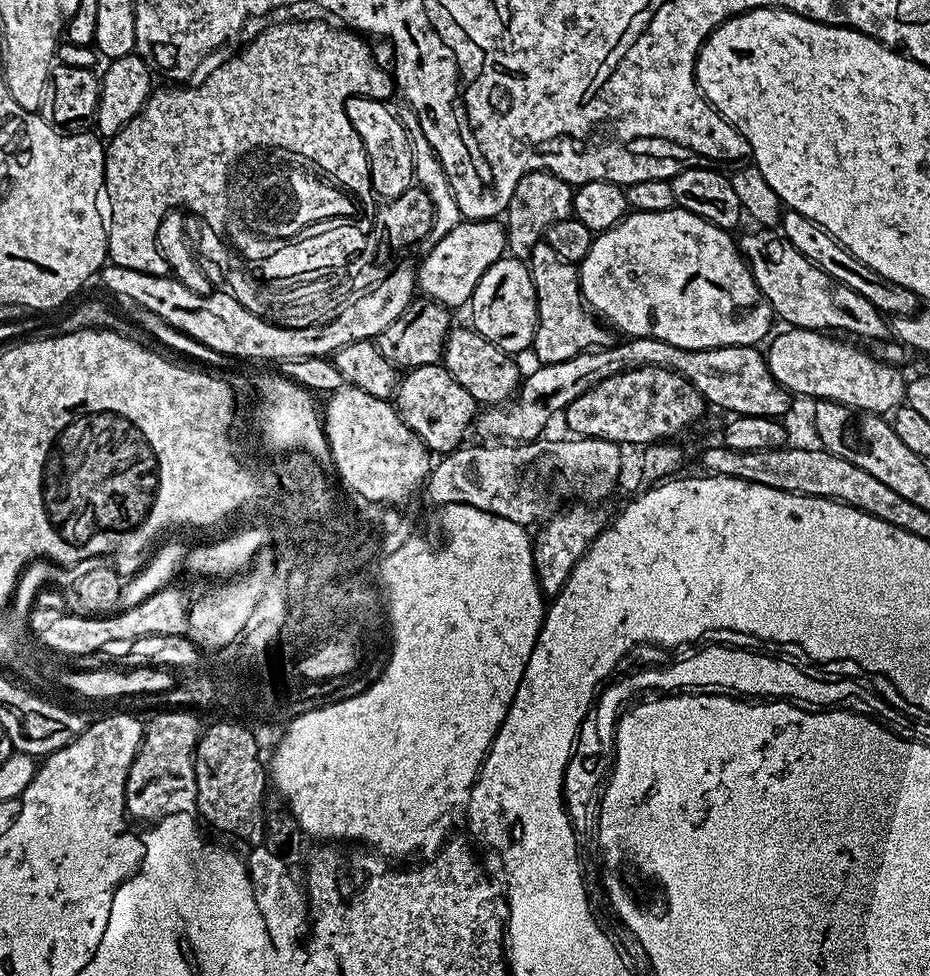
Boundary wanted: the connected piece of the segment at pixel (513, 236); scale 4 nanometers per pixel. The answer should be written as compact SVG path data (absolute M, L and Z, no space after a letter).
M531 172L526 174L514 186L514 194L510 194L506 213L506 248L513 257L527 258L531 256L534 246L538 246L547 237L550 226L562 222L573 215L573 185L566 183L549 172Z

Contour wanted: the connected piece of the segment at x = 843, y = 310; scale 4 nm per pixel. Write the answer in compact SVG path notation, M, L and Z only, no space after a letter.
M756 231L760 232L748 232L744 237L739 237L740 250L748 261L748 268L752 272L754 282L758 282L758 290L762 290L762 294L770 302L773 313L779 319L781 316L786 322L785 325L794 328L810 328L813 332L827 333L829 330L836 334L849 332L852 336L861 336L864 340L872 340L871 342L884 342L889 339L890 322L884 313L878 310L878 306L862 298L862 294L850 290L850 286L842 286L842 282L830 278L826 270L811 264L806 257L798 254L798 250L794 250L794 246L790 246L790 242L785 240L779 231Z

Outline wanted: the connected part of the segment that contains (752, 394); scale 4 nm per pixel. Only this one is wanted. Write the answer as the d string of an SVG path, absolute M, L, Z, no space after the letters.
M649 336L621 339L611 346L580 352L566 362L540 364L523 377L515 397L499 406L488 406L477 415L474 432L492 442L531 442L545 435L544 427L552 416L559 417L564 409L586 390L590 390L614 374L635 368L665 368L676 372L702 394L712 407L736 416L771 416L784 418L792 408L793 393L787 392L770 374L765 353L759 347L743 344L725 348L679 348Z

